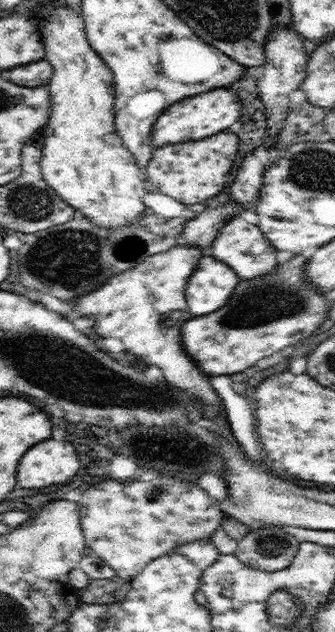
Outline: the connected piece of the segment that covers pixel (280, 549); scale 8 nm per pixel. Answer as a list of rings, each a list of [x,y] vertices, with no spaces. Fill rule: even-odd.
[[[268,529],[249,531],[237,544],[235,555],[244,566],[266,572],[287,568],[300,546],[292,534]]]

